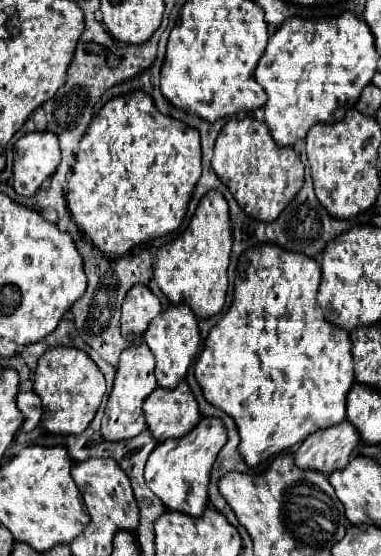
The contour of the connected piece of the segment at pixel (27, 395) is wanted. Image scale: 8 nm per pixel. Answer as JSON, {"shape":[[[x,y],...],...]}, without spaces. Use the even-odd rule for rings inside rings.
{"shape":[[[20,391],[18,393],[18,409],[24,413],[24,431],[32,431],[38,427],[42,419],[42,401],[34,391]]]}

